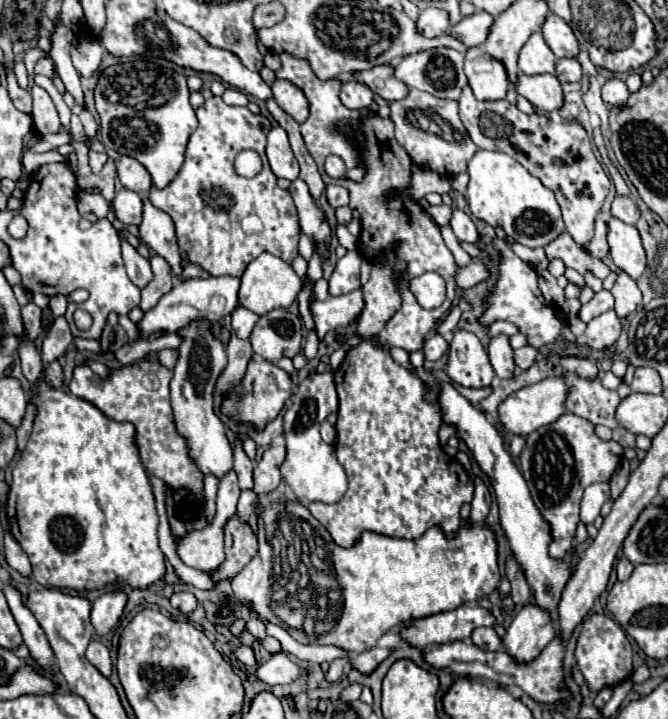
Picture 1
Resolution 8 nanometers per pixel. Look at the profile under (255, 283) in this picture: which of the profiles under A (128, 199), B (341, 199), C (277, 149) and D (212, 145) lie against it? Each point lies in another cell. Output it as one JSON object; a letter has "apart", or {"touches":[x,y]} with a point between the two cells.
{"A":"apart","B":"apart","C":"apart","D":{"touches":[262,253]}}

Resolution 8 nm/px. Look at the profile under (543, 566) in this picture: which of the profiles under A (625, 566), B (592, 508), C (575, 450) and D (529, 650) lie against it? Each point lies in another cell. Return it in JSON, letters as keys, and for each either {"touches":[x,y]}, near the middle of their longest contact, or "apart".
{"A":"apart","B":"apart","C":{"touches":[540,514]},"D":{"touches":[547,611]}}

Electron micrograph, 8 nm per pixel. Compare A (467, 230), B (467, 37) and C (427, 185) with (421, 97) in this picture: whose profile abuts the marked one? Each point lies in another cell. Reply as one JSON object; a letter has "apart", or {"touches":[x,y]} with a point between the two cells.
{"A":"apart","B":"apart","C":{"touches":[435,172]}}

